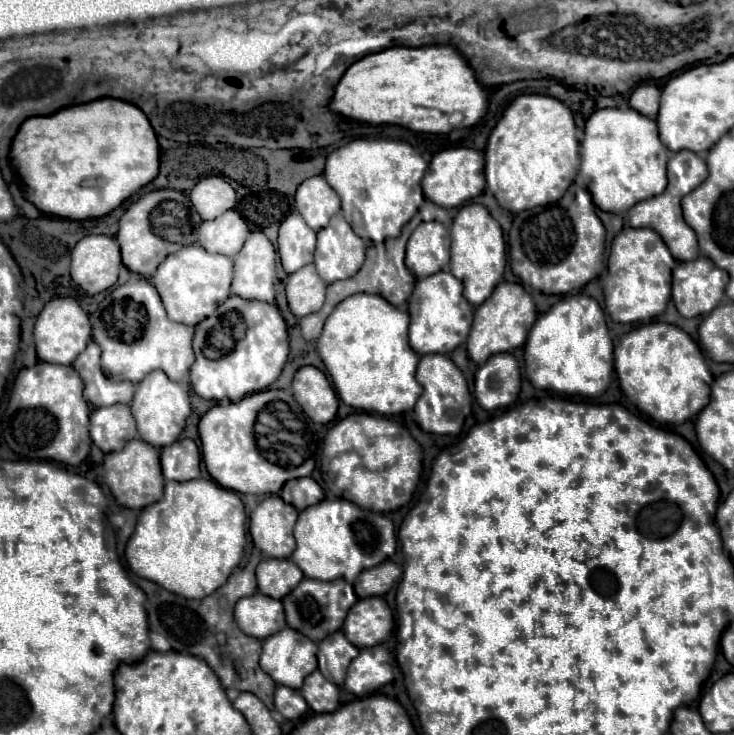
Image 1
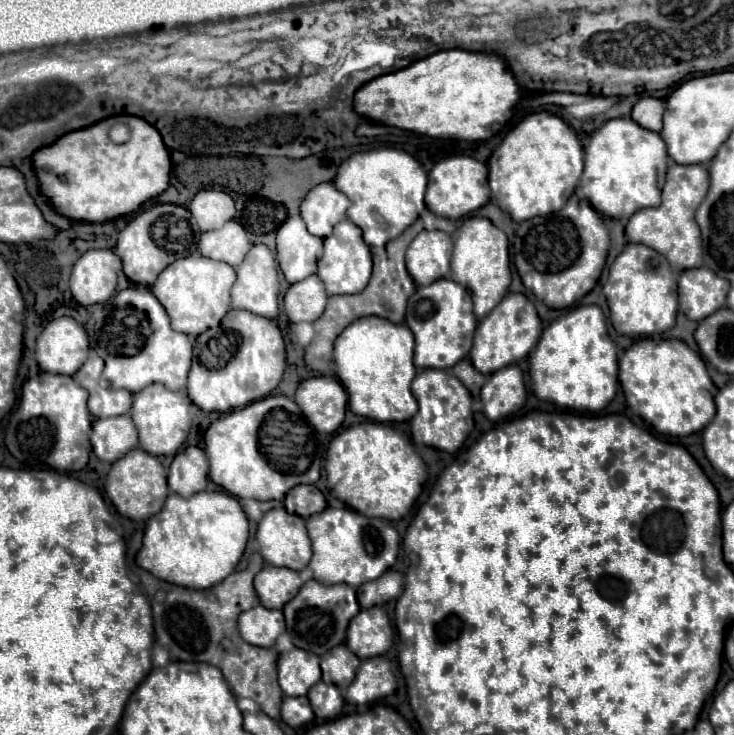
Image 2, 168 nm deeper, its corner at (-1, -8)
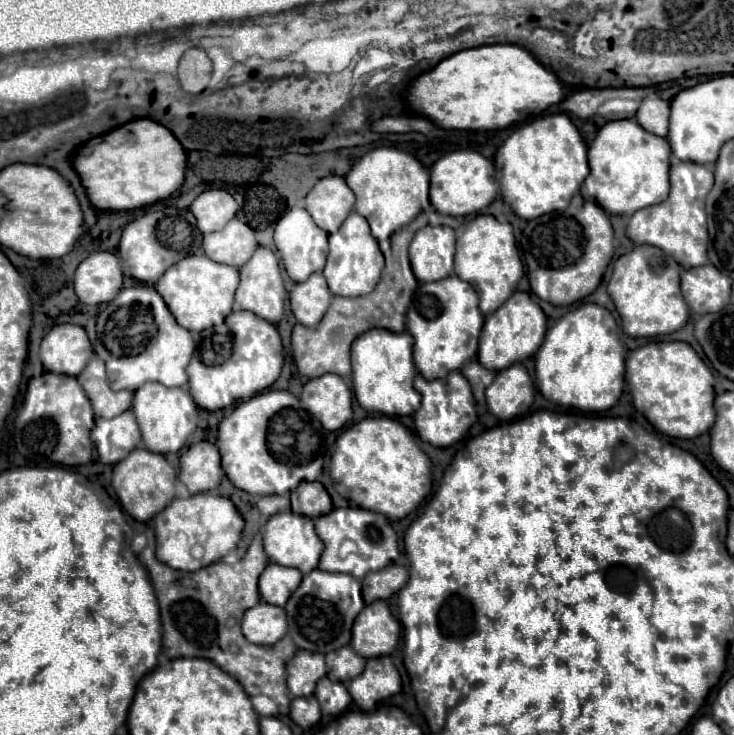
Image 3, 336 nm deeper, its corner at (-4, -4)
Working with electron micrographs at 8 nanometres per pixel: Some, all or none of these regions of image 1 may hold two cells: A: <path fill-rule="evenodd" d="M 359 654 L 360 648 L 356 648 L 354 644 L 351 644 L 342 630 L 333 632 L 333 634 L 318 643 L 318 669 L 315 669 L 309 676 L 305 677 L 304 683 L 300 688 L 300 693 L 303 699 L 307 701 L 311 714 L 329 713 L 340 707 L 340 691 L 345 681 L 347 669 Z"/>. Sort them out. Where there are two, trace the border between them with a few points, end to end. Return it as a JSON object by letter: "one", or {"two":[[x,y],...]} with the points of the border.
{"A":{"two":[[318,669],[326,679],[341,688]]}}

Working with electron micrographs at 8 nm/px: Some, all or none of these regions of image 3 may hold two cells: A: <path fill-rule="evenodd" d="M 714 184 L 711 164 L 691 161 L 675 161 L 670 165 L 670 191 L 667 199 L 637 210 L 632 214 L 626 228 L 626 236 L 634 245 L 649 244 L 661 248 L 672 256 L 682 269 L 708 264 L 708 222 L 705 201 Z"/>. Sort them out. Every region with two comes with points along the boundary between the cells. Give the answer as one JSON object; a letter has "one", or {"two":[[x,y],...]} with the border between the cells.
{"A":"one"}

